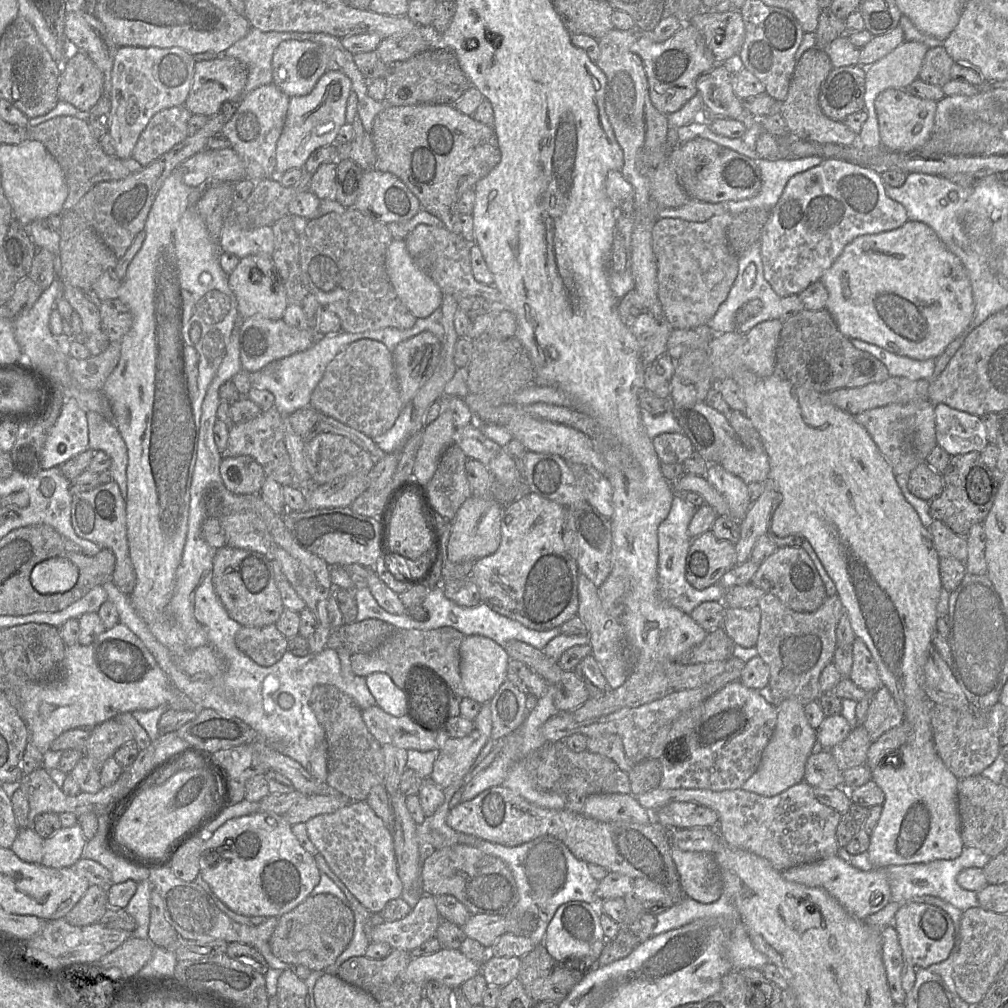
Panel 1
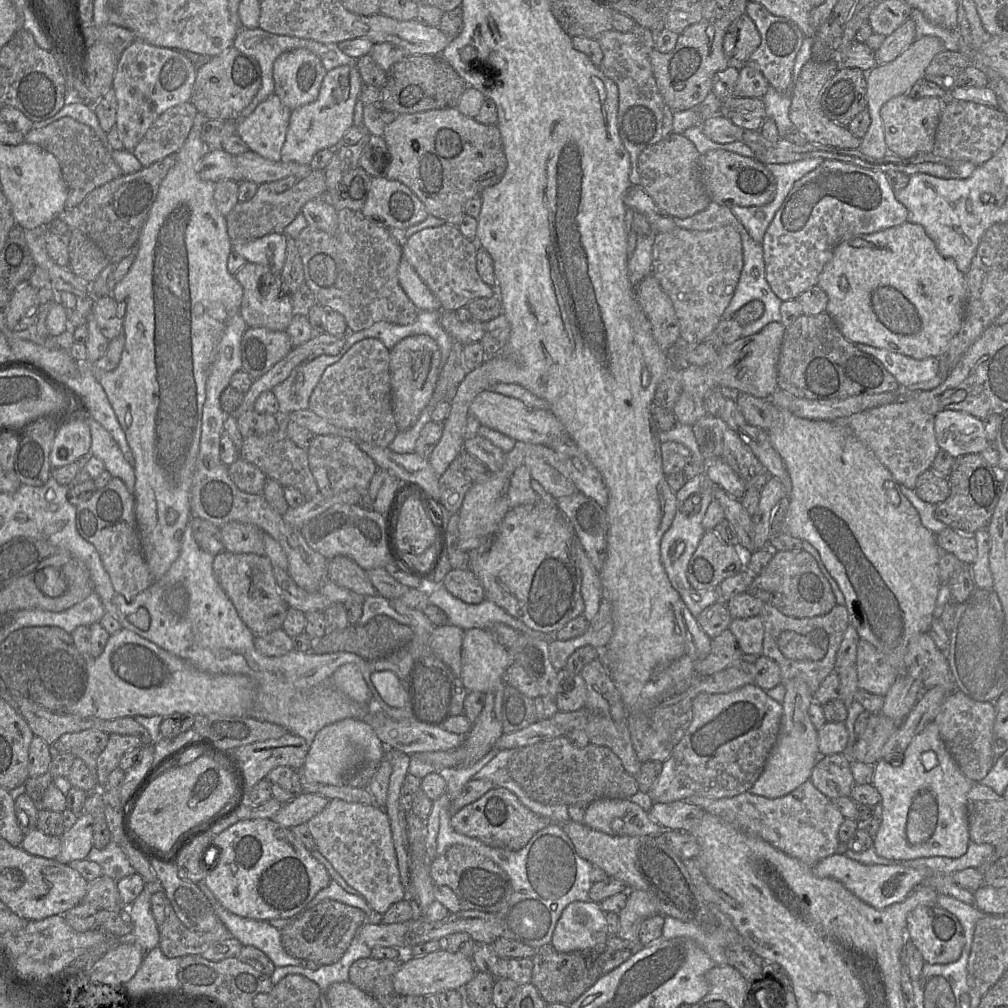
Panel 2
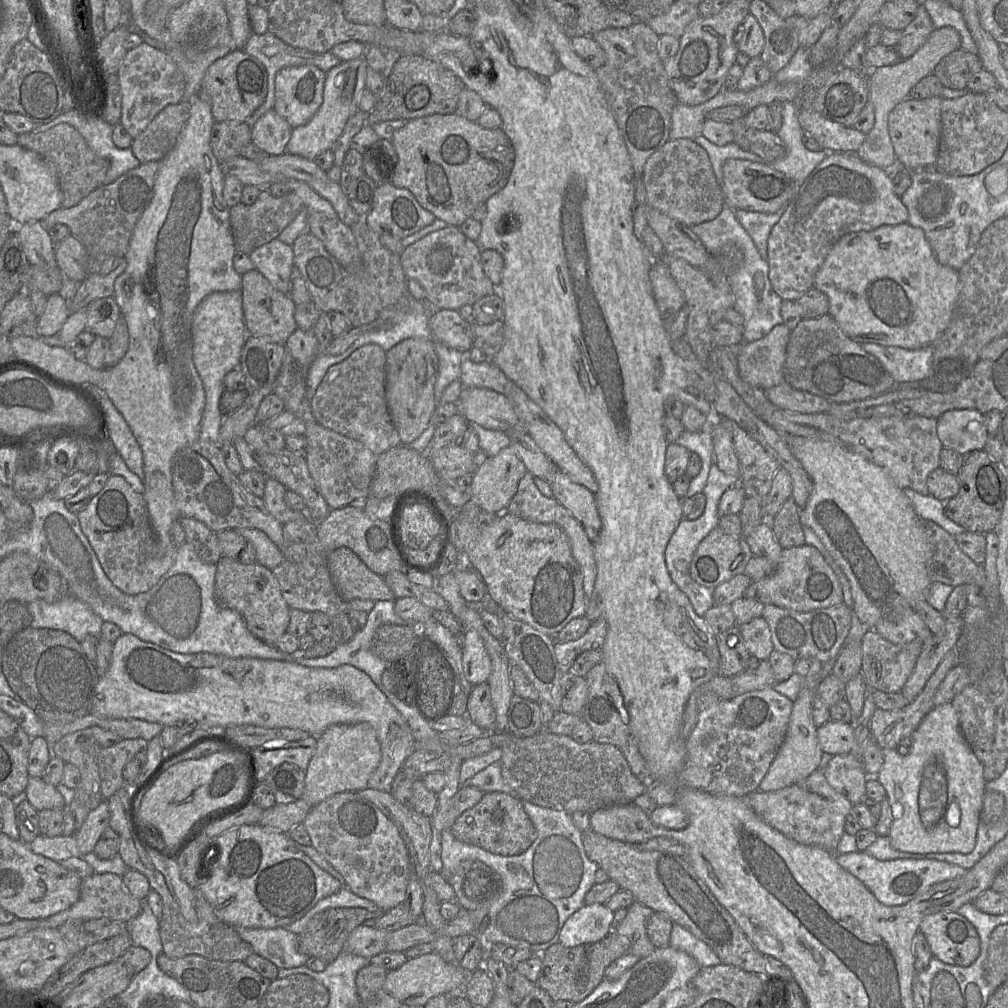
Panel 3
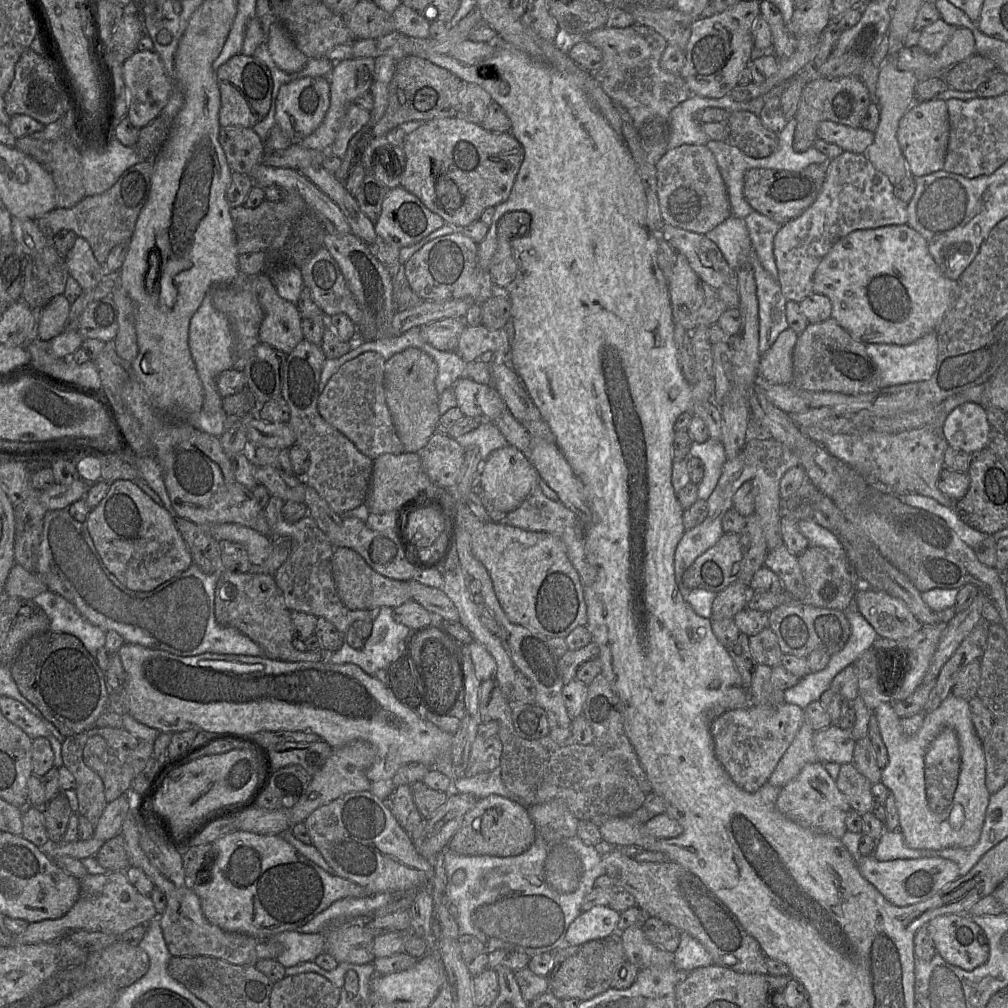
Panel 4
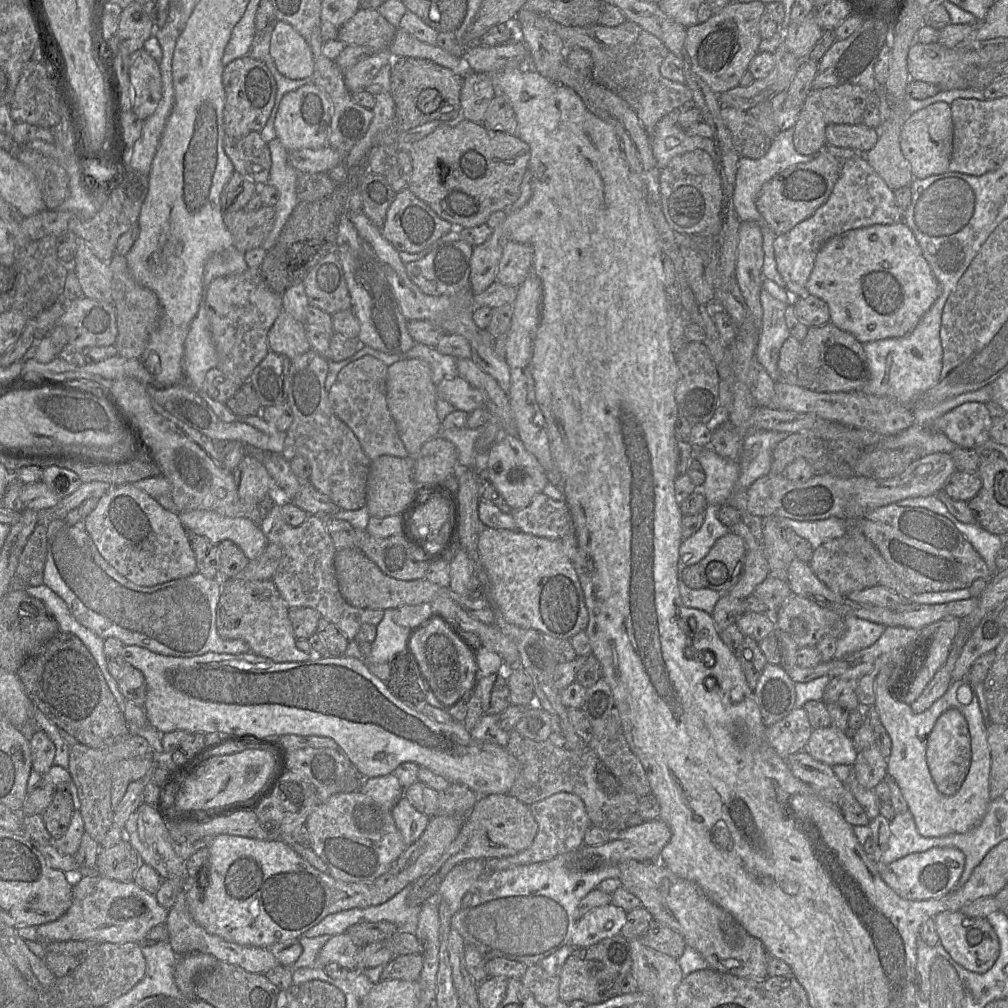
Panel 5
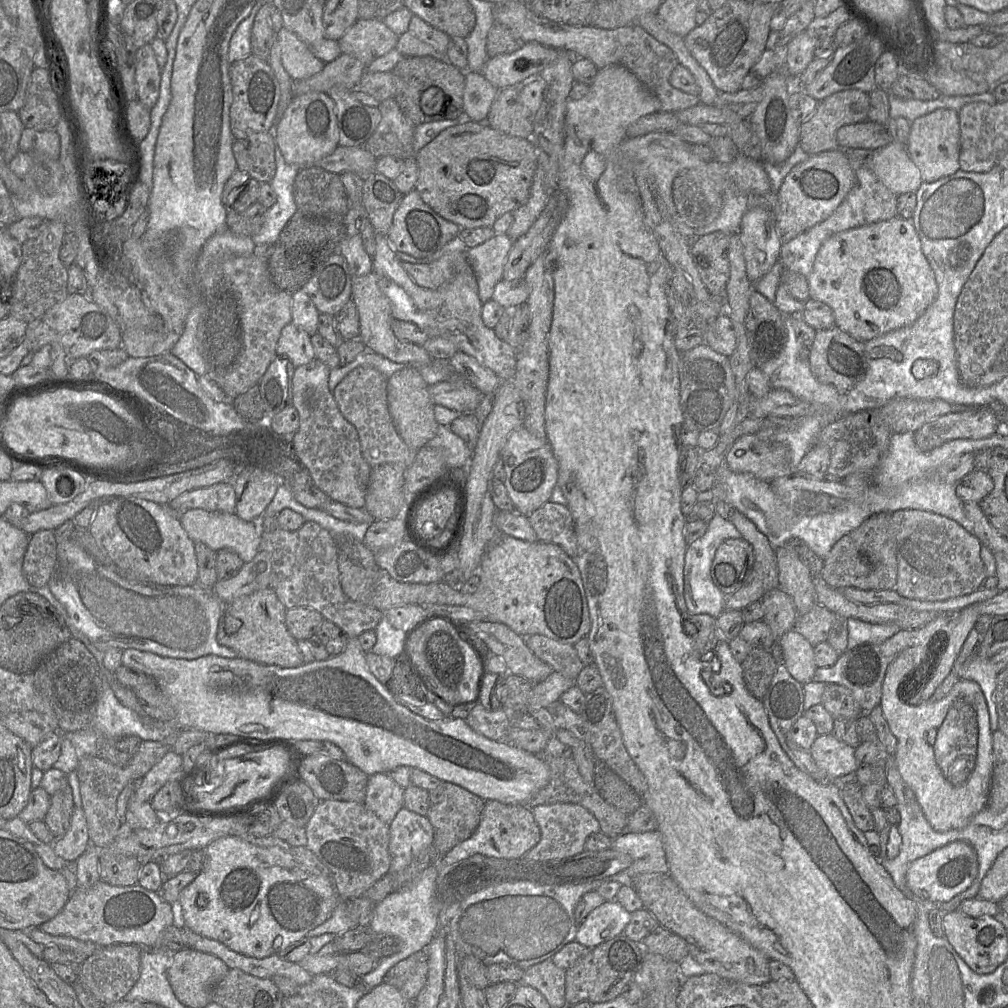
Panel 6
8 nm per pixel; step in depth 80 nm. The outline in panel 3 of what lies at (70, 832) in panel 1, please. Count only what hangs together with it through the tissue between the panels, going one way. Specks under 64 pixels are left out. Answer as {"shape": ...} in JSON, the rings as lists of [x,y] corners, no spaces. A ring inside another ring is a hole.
{"shape":[[[107,800],[93,810],[90,810],[83,825],[74,832],[80,857],[93,852],[101,834],[109,826],[110,812]]]}

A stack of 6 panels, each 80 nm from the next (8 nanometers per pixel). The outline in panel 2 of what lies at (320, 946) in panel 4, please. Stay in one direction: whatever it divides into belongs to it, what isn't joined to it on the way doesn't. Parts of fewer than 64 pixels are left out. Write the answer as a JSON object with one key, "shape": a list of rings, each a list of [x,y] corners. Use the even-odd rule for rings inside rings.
{"shape":[[[204,880],[197,883],[197,886],[205,894],[219,920],[243,946],[253,946],[261,950],[275,967],[305,965],[307,960],[292,957],[284,950],[281,930],[267,921],[243,918],[228,911],[218,902]]]}

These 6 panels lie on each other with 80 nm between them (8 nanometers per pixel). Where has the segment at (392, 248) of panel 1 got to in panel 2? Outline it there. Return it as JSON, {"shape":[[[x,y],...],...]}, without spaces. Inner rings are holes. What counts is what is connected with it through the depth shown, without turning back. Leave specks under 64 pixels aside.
{"shape":[[[403,258],[399,262],[398,279],[405,294],[418,310],[441,310],[438,299],[430,291],[413,267]]]}

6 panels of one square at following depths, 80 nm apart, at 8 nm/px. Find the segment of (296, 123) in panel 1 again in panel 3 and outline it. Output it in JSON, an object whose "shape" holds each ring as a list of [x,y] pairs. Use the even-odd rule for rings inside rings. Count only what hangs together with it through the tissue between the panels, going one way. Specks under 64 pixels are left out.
{"shape":[[[361,57],[341,62],[326,73],[320,108],[306,124],[292,129],[285,153],[314,160],[316,156],[333,147],[349,117],[359,110],[358,104],[365,89],[367,68],[367,61]]]}

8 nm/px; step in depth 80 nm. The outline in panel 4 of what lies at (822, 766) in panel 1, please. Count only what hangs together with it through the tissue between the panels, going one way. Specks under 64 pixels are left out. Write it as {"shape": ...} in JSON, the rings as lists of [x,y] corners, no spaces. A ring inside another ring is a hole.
{"shape":[[[852,763],[841,764],[835,782],[853,810],[861,816],[868,812],[872,813],[875,803],[871,792],[873,784]]]}

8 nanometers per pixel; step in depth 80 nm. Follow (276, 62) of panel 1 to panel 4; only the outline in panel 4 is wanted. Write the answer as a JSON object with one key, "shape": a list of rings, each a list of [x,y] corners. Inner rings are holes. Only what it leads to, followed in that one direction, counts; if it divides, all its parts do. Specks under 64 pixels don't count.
{"shape":[[[327,77],[300,78],[280,87],[276,100],[275,122],[292,142],[298,142],[319,127],[329,105],[330,87]]]}

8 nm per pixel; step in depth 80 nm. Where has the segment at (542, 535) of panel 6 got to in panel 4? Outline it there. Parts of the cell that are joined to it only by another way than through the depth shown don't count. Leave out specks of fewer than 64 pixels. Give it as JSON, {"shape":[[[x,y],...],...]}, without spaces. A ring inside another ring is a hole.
{"shape":[[[539,485],[533,486],[519,507],[506,514],[506,522],[524,530],[548,532],[559,537],[565,546],[569,560],[580,576],[583,587],[593,583],[596,577],[596,570],[589,564],[585,556],[585,527],[577,516],[562,502],[547,498],[542,493]]]}

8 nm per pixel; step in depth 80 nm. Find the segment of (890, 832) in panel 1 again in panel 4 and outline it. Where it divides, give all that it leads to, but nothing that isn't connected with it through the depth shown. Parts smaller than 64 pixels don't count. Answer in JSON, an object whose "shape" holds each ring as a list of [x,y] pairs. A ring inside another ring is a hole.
{"shape":[[[949,694],[941,704],[932,712],[925,715],[923,723],[919,730],[912,736],[908,737],[903,733],[900,719],[891,704],[889,696],[885,698],[877,708],[872,711],[875,713],[877,722],[880,728],[883,742],[887,748],[888,762],[882,770],[881,780],[890,793],[895,798],[896,807],[899,815],[899,830],[903,834],[906,845],[913,849],[931,849],[941,850],[945,848],[971,848],[979,839],[983,822],[986,817],[986,812],[991,794],[986,787],[986,760],[984,755],[983,742],[978,737],[973,722],[971,720],[969,699],[958,698],[953,694]]]}

